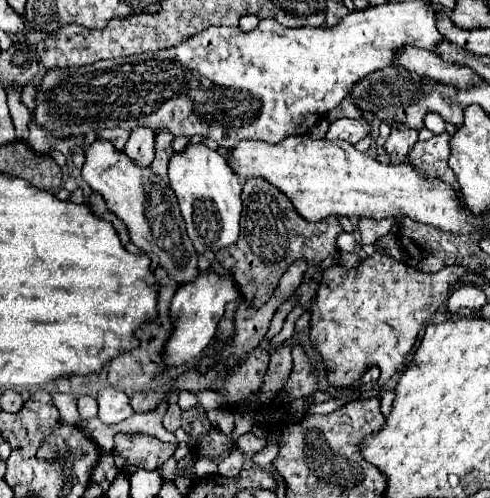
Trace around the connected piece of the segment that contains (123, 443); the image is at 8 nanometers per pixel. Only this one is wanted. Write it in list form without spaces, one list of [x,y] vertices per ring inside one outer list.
[[[117,433],[115,435],[115,465],[121,473],[133,475],[139,469],[159,469],[177,445],[163,443],[143,433]]]

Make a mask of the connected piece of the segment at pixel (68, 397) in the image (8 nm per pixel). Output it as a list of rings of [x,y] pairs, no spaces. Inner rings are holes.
[[[53,393],[53,403],[67,423],[79,423],[81,421],[79,413],[77,413],[77,399],[71,393]]]

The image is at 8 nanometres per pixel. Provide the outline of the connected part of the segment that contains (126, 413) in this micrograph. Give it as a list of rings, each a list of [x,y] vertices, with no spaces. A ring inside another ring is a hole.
[[[113,387],[101,389],[97,395],[97,403],[99,403],[99,419],[105,425],[121,423],[133,415],[129,397],[121,389],[113,389]]]

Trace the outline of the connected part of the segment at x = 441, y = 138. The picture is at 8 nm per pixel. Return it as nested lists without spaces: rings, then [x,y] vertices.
[[[449,133],[433,135],[427,141],[417,141],[415,147],[409,151],[409,161],[425,171],[429,177],[439,177],[453,185],[455,191],[459,191],[459,185],[455,181],[453,169],[447,165],[449,159]]]

